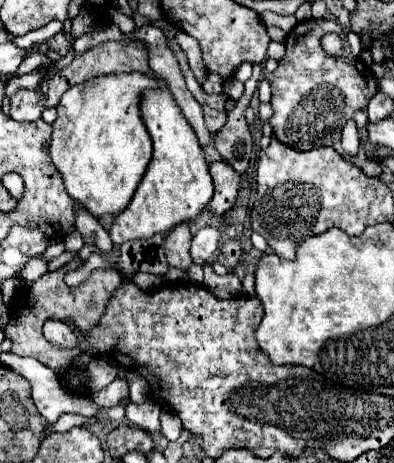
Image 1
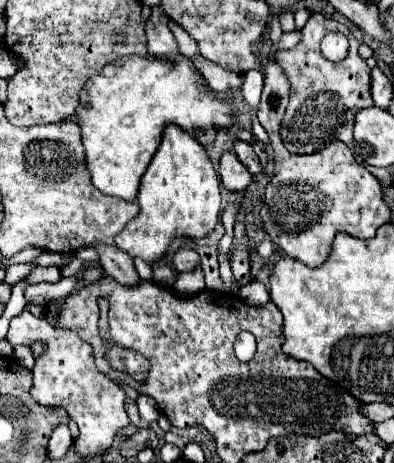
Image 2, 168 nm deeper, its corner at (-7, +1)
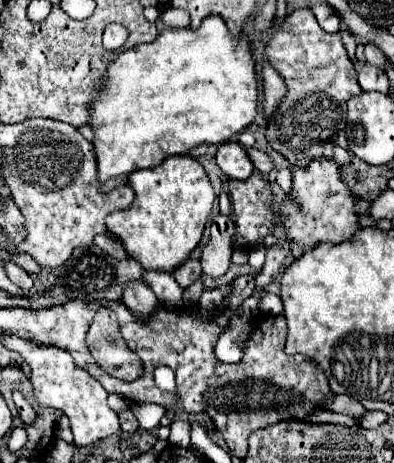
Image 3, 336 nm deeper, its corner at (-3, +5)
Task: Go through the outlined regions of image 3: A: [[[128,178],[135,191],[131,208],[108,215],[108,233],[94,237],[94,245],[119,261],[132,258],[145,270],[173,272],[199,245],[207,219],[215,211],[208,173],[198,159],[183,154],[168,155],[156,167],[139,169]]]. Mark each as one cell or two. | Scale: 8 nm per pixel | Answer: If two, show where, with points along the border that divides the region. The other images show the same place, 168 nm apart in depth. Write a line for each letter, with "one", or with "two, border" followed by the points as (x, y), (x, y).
A: two, border (107, 233), (111, 233), (122, 244), (128, 257)

